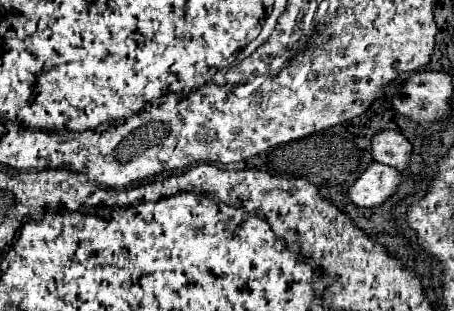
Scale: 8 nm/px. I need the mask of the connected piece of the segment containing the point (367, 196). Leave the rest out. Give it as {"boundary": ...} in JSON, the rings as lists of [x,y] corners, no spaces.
{"boundary":[[[373,162],[349,188],[349,196],[361,208],[377,208],[397,192],[401,180],[403,176],[395,168]]]}

